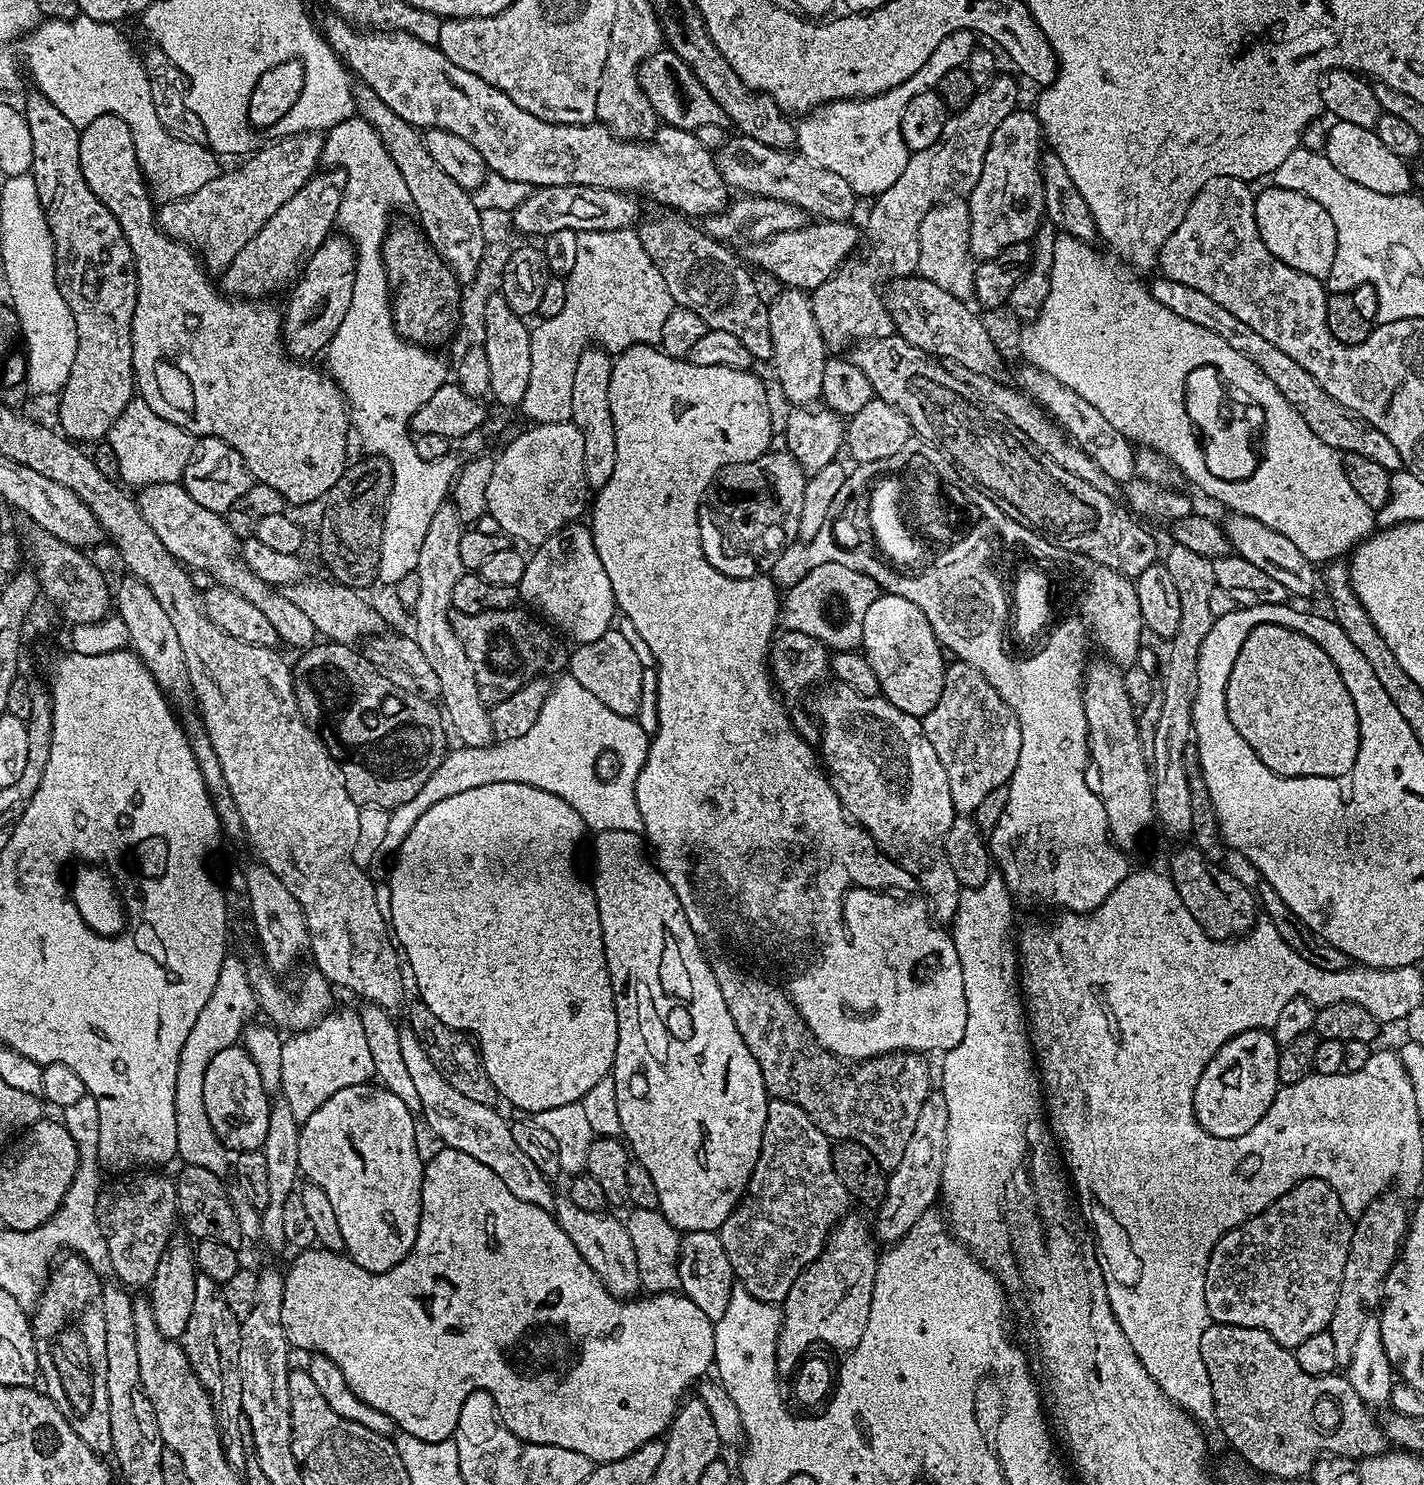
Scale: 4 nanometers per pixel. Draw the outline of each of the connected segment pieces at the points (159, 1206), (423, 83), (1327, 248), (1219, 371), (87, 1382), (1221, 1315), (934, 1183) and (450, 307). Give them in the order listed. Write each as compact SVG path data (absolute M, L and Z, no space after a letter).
M140 1170L137 1176L124 1176L121 1180L112 1180L103 1185L98 1198L96 1213L100 1229L106 1240L108 1264L117 1281L129 1289L135 1290L151 1285L154 1270L158 1270L158 1262L173 1239L172 1223L177 1223L176 1181L171 1175L159 1176L156 1170Z
M328 14L324 20L324 36L327 45L348 63L348 68L360 79L365 88L374 90L386 106L390 106L398 118L415 128L427 130L441 128L450 134L458 134L465 142L470 142L478 154L486 162L489 173L510 178L514 182L522 182L536 188L550 186L598 186L609 188L615 192L640 194L645 192L654 200L665 204L665 209L675 210L688 218L703 218L721 212L730 200L730 189L725 184L722 174L716 165L713 153L698 142L695 132L687 132L681 128L657 127L656 135L647 142L620 140L606 125L599 122L591 124L555 124L546 122L530 110L522 110L515 102L510 102L502 90L490 86L490 82L482 82L478 74L470 74L470 70L462 70L462 66L454 66L446 54L440 52L434 44L426 44L399 30L357 30L338 15Z
M1267 187L1255 193L1254 206L1258 234L1262 242L1266 242L1266 250L1270 250L1270 254L1274 254L1278 262L1286 262L1286 266L1302 274L1310 274L1322 282L1327 281L1334 266L1334 254L1338 246L1334 221L1330 214L1326 214L1326 210L1322 210L1322 206L1314 202L1314 198L1306 198L1306 194L1298 194L1298 190Z
M1063 234L1057 235L1056 245L1054 246L1054 266L1050 274L1050 294L1046 294L1046 302L1042 302L1042 310L1035 320L1027 325L1028 328L1020 336L1020 352L1025 357L1027 363L1033 364L1038 370L1050 374L1050 378L1056 378L1062 382L1062 386L1068 386L1078 398L1086 398L1114 430L1118 430L1123 436L1140 446L1153 448L1156 452L1164 455L1165 460L1176 464L1180 467L1180 472L1196 488L1201 488L1206 495L1212 500L1217 500L1220 504L1225 504L1232 514L1258 518L1270 530L1278 530L1278 534L1286 534L1302 554L1313 562L1332 562L1337 558L1344 558L1351 553L1352 549L1360 543L1361 540L1367 540L1377 527L1374 510L1358 498L1358 493L1354 491L1354 486L1350 486L1350 481L1346 479L1346 470L1341 453L1336 449L1326 446L1310 426L1306 426L1306 421L1302 419L1302 414L1282 398L1282 390L1258 370L1246 354L1238 354L1226 338L1218 338L1210 330L1202 326L1194 326L1194 322L1186 322L1186 318L1178 318L1174 310L1166 310L1162 302L1153 299L1150 288L1147 283L1139 284L1136 280L1123 280L1120 276L1108 276L1108 264L1100 256L1072 256L1072 247L1074 241L1072 237Z
M68 1254L64 1258L60 1265L57 1263L51 1269L30 1316L38 1354L38 1376L43 1391L54 1402L54 1406L58 1406L66 1422L70 1422L74 1434L78 1434L78 1438L82 1438L82 1442L86 1442L86 1446L96 1452L108 1454L112 1450L112 1435L110 1394L106 1382L106 1318L102 1315L102 1280L96 1277L99 1276L97 1269L91 1268L81 1256Z
M1303 1180L1298 1182L1286 1194L1282 1194L1262 1214L1250 1218L1242 1226L1223 1233L1220 1239L1212 1245L1210 1262L1206 1266L1206 1310L1209 1317L1217 1324L1233 1324L1234 1326L1246 1326L1266 1330L1284 1348L1296 1349L1310 1334L1318 1334L1325 1331L1334 1314L1334 1306L1338 1302L1338 1290L1342 1286L1342 1273L1346 1271L1346 1258L1350 1254L1350 1242L1354 1231L1353 1221L1346 1214L1346 1210L1340 1201L1340 1195L1333 1190L1325 1180Z
M943 1091L928 1093L922 1110L918 1110L918 1122L914 1125L914 1134L902 1154L902 1162L888 1172L886 1198L880 1208L875 1209L874 1236L877 1241L895 1242L900 1240L922 1217L937 1203L942 1182L942 1166L946 1162L946 1126L950 1122L950 1110L946 1106Z
M393 227L384 238L384 269L388 275L388 287L394 293L392 300L392 323L396 325L396 333L404 340L421 346L436 346L451 341L457 329L458 317L462 301L462 285L456 275L445 264L444 259L433 250L430 242L424 237L419 227Z

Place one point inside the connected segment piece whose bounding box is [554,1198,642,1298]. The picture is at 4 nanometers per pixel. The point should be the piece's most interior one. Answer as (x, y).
(603, 1240)

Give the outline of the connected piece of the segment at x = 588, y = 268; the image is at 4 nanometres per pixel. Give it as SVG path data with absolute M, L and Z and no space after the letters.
M594 230L578 232L578 255L574 270L566 277L566 306L562 306L554 318L546 318L531 329L530 382L526 385L526 398L518 406L529 416L532 424L566 424L571 421L570 394L574 386L574 370L578 370L578 358L584 349L593 344L609 354L619 354L635 344L655 345L662 334L662 325L670 318L673 310L670 290L658 274L658 266L650 262L650 254L642 246L635 231Z

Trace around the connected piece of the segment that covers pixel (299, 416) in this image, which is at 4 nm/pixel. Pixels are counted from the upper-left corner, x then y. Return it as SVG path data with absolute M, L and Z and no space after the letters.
M111 114L99 116L82 129L80 165L82 166L82 178L86 178L86 186L90 186L90 190L94 190L98 202L102 202L102 206L106 206L106 210L110 210L110 214L114 214L114 218L118 218L118 226L122 226L122 234L130 246L132 265L136 267L136 305L132 319L132 375L139 399L144 400L146 406L150 406L150 410L154 410L154 414L158 414L158 418L166 418L166 422L174 422L174 426L191 432L193 437L222 438L222 442L229 444L244 459L244 465L248 467L253 481L272 486L289 505L294 506L298 500L323 501L324 497L328 495L328 491L334 486L334 482L338 482L338 478L342 478L345 468L350 463L350 457L348 457L348 436L350 440L348 401L345 400L336 381L327 371L319 372L318 369L312 368L316 366L311 363L293 360L285 352L282 312L279 307L271 308L268 302L253 302L247 298L229 298L217 287L213 277L202 267L201 257L193 249L189 248L187 244L181 244L178 240L171 240L166 233L160 231L159 226L156 225L156 208L150 199L150 189L144 182L143 172L140 171L130 126L126 126L126 122L122 118Z

